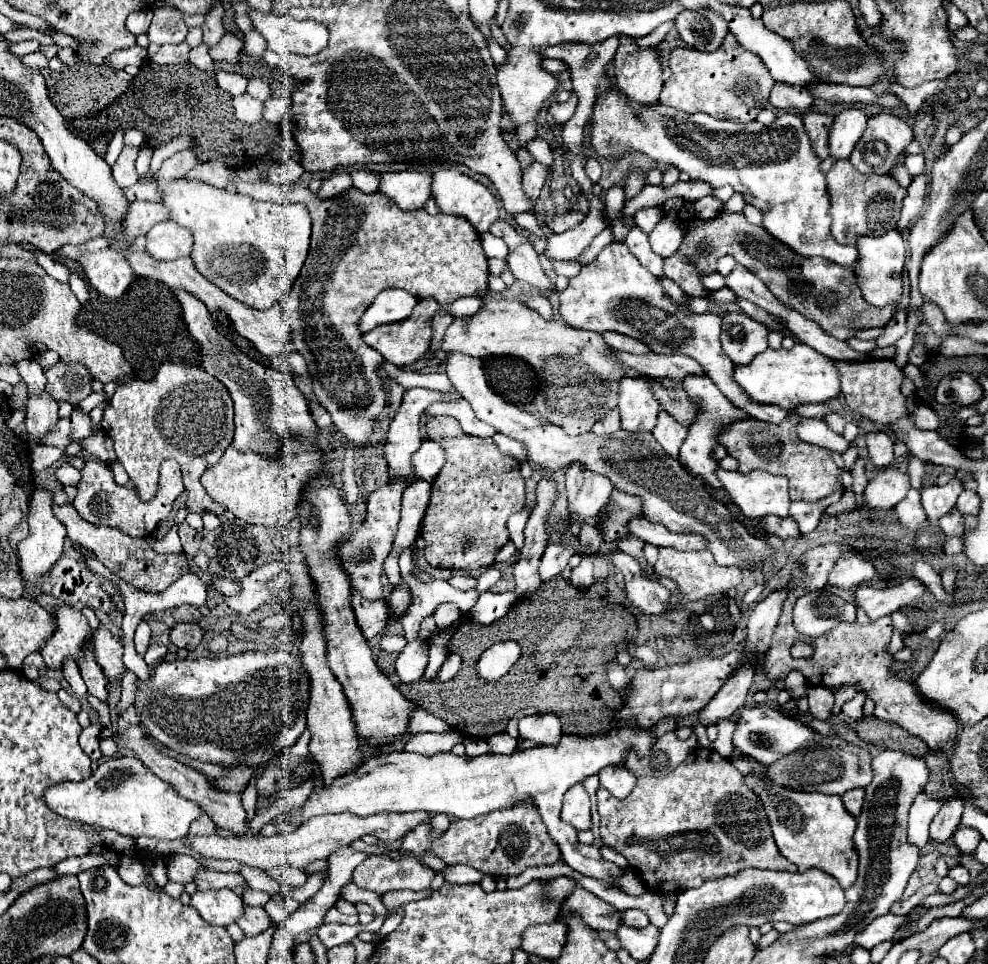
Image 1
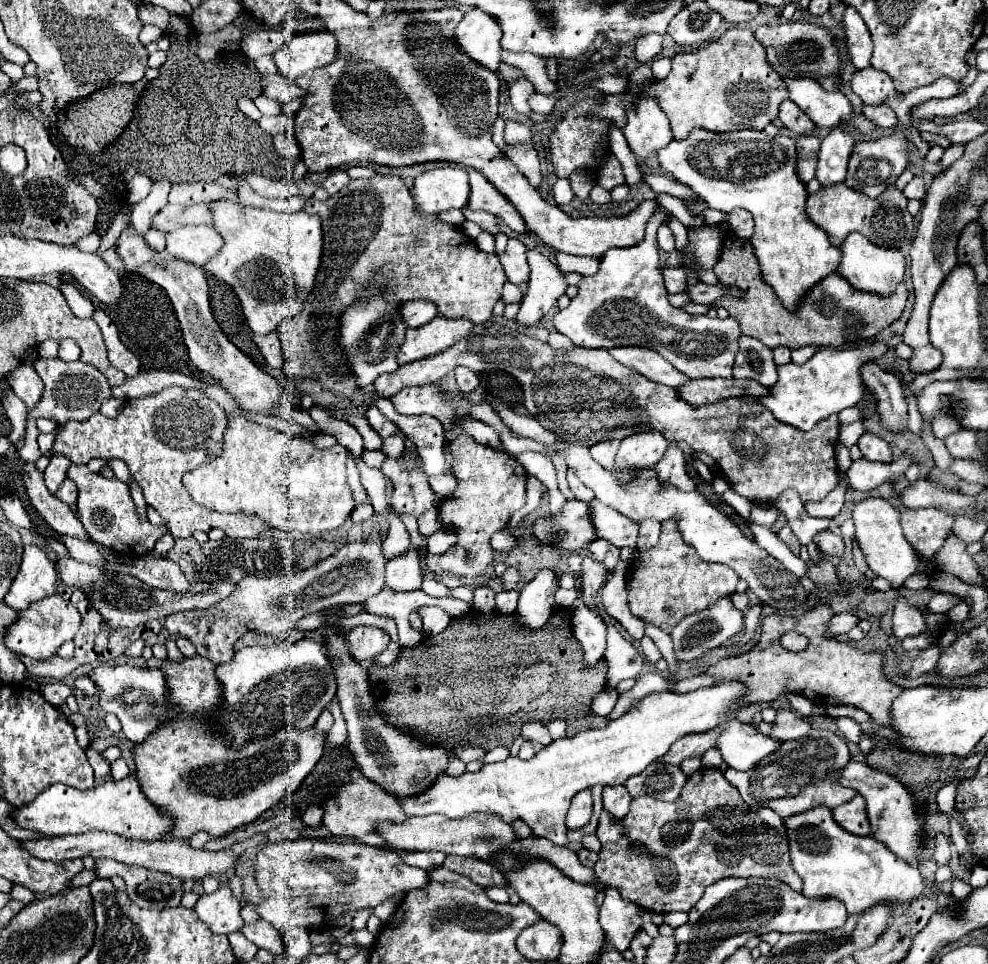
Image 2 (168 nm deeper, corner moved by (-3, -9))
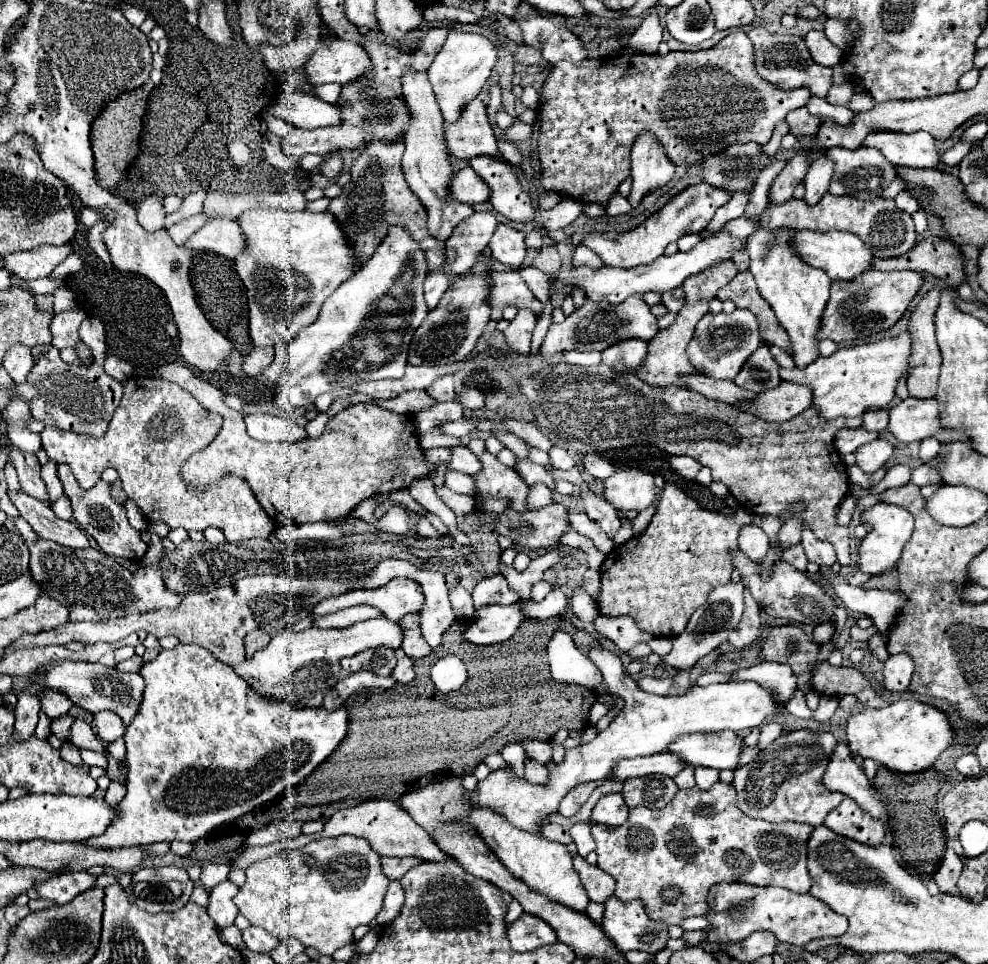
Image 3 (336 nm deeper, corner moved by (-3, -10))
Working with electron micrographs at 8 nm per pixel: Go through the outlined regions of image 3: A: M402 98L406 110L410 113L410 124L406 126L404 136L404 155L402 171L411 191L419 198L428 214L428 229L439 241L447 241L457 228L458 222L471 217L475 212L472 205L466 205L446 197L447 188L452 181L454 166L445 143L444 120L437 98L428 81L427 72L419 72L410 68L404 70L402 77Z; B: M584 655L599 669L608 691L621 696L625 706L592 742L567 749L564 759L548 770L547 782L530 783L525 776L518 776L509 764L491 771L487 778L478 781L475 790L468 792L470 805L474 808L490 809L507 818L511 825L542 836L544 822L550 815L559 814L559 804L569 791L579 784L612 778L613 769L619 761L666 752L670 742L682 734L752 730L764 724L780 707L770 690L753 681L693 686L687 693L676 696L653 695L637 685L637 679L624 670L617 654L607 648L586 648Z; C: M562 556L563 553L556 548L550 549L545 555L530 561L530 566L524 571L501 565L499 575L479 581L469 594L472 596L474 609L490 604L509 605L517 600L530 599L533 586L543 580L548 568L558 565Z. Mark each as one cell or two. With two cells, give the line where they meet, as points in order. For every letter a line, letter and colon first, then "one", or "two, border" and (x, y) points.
A: one
B: one
C: two, border (500, 573), (503, 575), (508, 586), (520, 599)

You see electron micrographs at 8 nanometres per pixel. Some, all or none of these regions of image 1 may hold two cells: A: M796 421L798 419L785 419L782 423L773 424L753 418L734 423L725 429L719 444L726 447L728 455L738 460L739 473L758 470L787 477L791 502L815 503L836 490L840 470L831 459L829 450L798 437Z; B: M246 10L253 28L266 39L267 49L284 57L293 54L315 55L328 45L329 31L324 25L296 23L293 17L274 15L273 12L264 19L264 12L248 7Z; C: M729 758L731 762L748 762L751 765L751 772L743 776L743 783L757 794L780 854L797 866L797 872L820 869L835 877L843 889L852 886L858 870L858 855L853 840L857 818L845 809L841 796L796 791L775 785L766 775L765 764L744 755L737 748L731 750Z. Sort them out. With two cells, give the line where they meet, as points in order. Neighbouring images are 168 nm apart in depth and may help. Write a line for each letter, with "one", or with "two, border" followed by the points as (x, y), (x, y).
A: one
B: one
C: one

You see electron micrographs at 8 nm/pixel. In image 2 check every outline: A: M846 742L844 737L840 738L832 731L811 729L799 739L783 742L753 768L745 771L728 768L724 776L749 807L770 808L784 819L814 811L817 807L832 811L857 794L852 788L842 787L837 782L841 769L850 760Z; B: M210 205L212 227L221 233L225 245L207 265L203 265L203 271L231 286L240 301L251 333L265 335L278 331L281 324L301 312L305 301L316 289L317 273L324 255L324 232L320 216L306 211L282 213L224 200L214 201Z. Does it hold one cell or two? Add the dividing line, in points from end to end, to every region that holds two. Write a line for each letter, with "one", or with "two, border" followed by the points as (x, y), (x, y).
A: one
B: one

